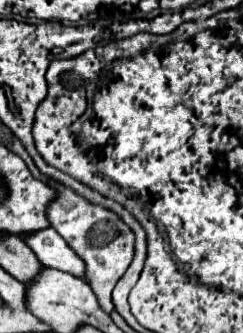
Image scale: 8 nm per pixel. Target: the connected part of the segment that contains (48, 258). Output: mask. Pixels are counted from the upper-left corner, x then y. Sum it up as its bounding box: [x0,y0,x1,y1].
[24,227,86,279]

